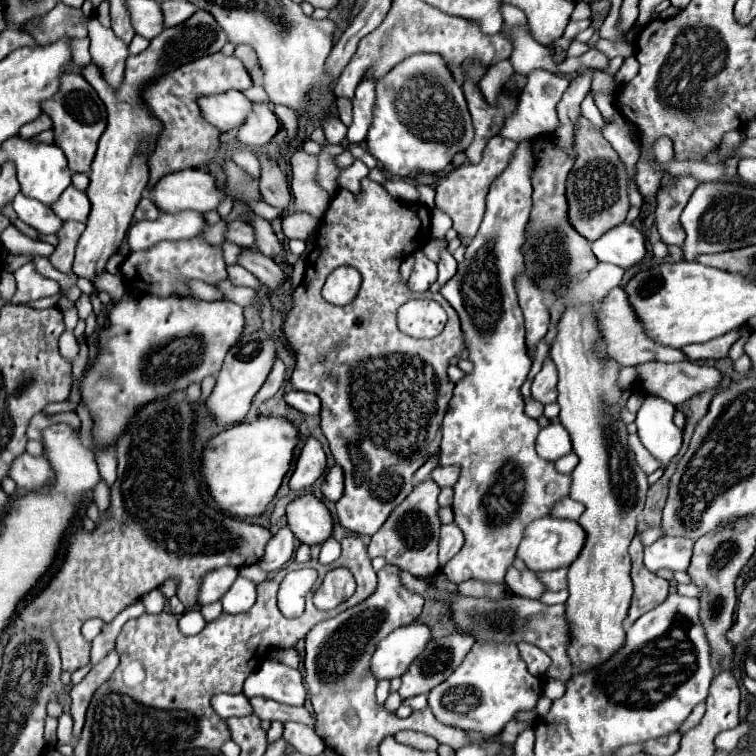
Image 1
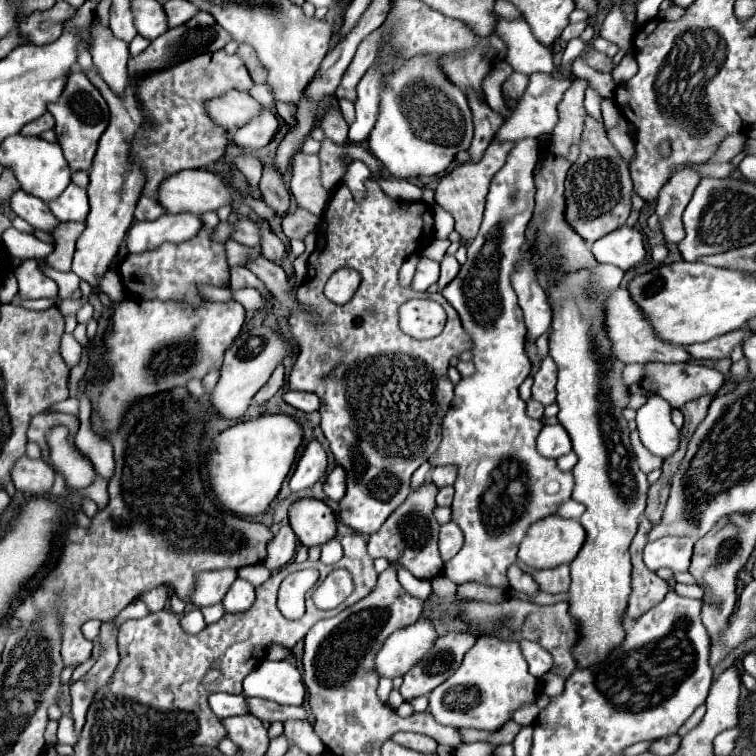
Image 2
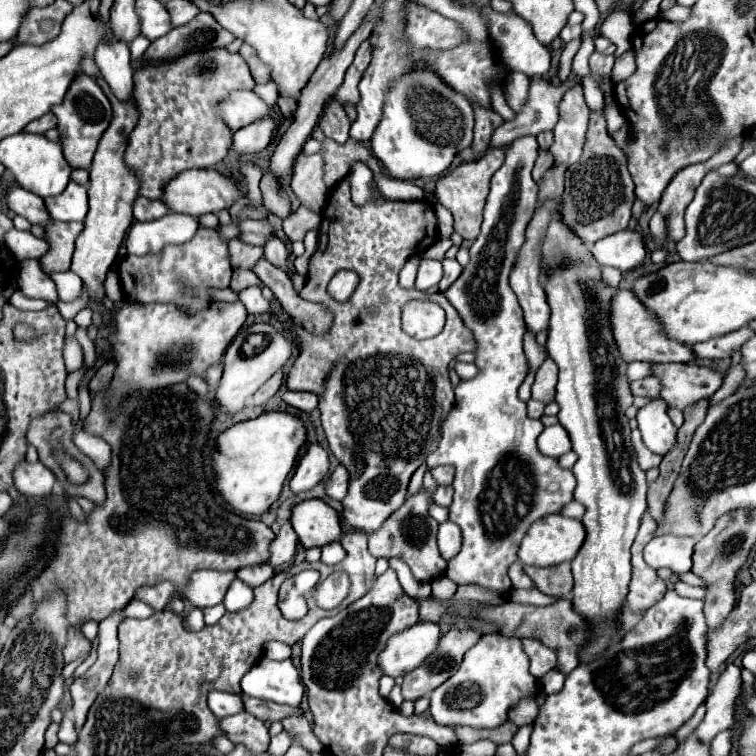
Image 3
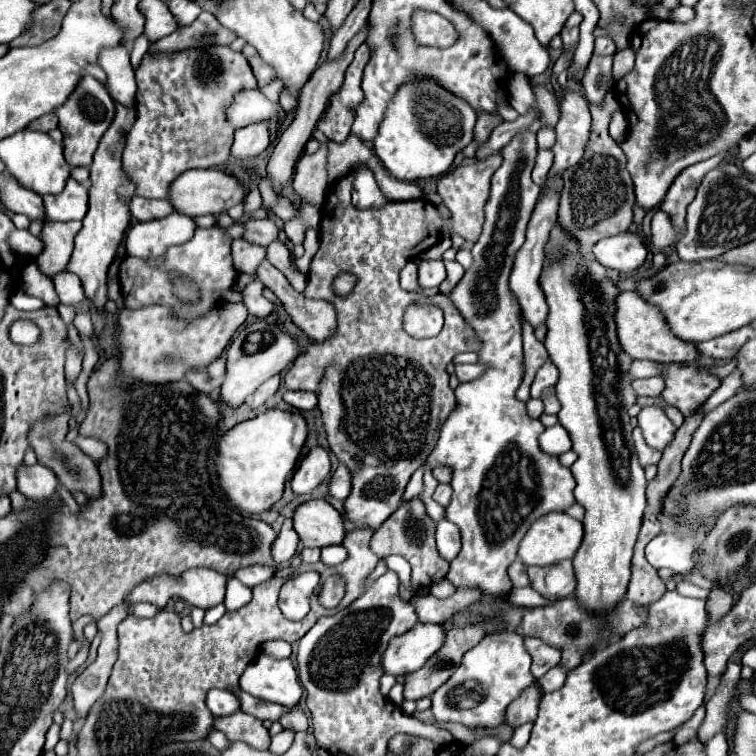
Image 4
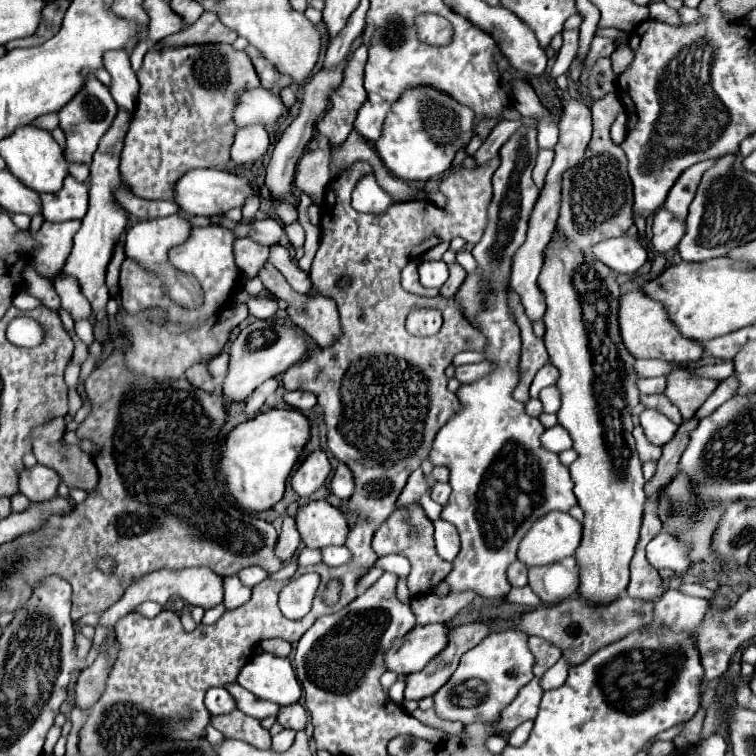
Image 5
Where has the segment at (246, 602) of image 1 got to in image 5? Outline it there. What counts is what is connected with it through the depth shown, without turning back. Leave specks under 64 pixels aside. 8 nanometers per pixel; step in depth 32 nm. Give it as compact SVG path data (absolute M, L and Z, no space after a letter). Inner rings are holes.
M226 576L224 578L224 600L223 604L226 610L232 608L240 608L242 604L246 604L250 600L252 590L248 586L244 586L236 576Z

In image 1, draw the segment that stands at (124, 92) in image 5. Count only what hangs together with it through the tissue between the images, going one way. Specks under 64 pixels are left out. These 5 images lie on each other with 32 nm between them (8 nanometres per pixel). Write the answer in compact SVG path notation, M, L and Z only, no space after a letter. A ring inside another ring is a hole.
M90 16L86 20L88 32L90 32L90 54L92 62L100 66L104 78L112 88L118 88L122 84L124 76L124 60L128 56L128 48L122 40L114 36L110 28L104 28L96 16Z

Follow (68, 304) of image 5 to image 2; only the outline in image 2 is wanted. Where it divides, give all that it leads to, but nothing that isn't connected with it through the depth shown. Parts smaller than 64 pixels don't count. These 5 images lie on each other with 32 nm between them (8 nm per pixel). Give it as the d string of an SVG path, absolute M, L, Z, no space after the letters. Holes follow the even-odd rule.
M38 260L38 264L40 264L40 270L44 270L44 276L48 276L48 278L52 278L56 284L58 284L58 288L60 288L60 292L58 292L58 296L60 298L70 298L72 296L72 292L74 290L78 290L78 282L80 282L80 278L74 274L74 272L58 272L58 270L54 270L52 266L48 266L48 262L46 260Z

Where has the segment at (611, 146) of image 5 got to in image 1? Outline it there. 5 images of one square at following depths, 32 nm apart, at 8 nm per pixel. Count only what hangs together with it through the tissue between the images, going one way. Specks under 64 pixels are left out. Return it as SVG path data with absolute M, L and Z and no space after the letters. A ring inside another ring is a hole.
M578 120L574 132L574 148L576 148L576 164L570 170L566 182L568 196L568 216L572 226L590 242L600 238L606 230L616 224L622 224L630 202L628 202L628 186L626 186L626 170L614 152L614 148L602 138L600 130L594 128L588 120Z

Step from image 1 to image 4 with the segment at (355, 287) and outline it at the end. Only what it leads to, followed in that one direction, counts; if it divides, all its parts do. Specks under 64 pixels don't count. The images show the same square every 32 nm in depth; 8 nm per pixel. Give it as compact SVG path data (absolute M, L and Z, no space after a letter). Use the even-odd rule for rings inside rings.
M340 272L340 274L336 276L336 280L334 280L332 290L334 290L334 294L336 294L336 296L344 298L346 294L350 294L350 292L352 292L352 288L354 288L354 286L356 286L356 276L354 276L354 274L350 274L350 272Z

